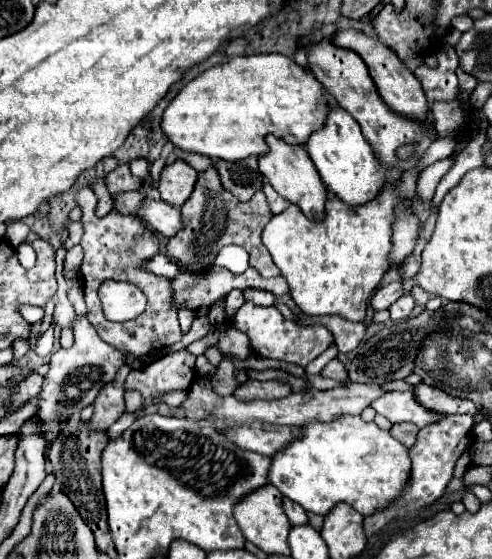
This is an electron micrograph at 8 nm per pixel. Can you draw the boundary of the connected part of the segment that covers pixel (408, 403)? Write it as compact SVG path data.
M388 392L382 394L380 398L376 398L370 404L376 414L386 416L392 424L400 424L400 422L412 422L416 426L428 426L436 420L442 418L442 414L432 414L430 410L424 410L414 398L412 392Z

